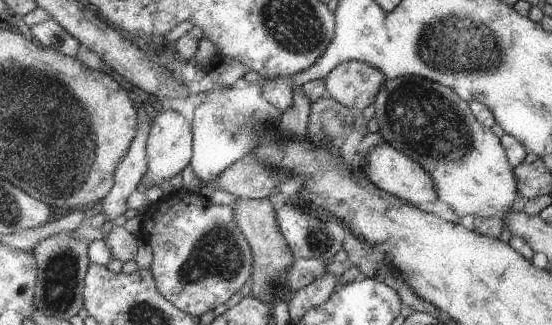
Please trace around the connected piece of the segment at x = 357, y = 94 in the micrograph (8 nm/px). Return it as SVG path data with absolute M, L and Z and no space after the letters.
M362 61L342 63L325 78L332 98L353 112L372 106L386 81L380 69Z

